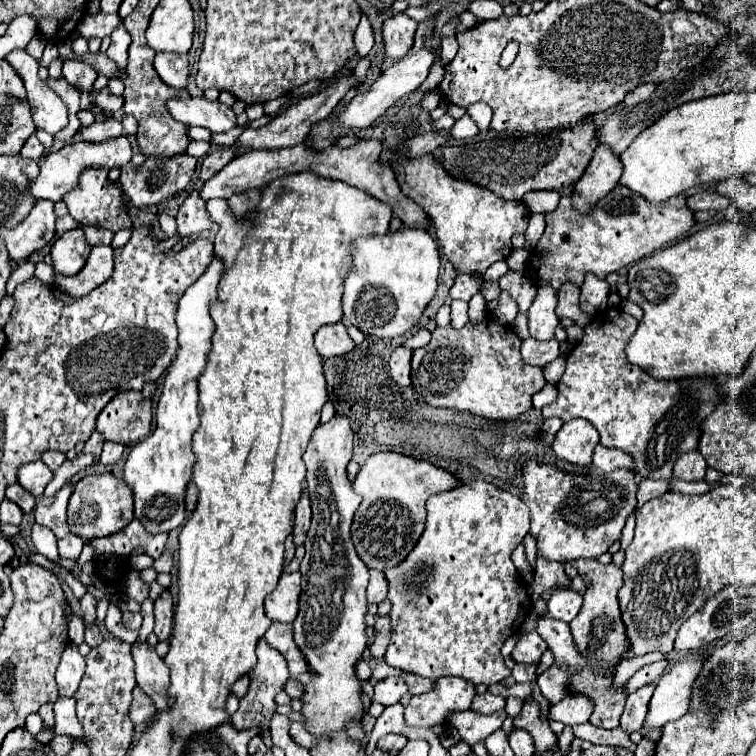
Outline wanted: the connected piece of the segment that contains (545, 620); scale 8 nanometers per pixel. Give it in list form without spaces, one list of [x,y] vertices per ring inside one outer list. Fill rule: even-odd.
[[[544,615],[536,625],[536,633],[554,653],[554,663],[538,677],[542,695],[554,705],[562,701],[562,697],[566,697],[568,679],[572,679],[576,671],[582,671],[588,665],[588,659],[580,655],[580,651],[576,651],[576,643],[566,623]]]

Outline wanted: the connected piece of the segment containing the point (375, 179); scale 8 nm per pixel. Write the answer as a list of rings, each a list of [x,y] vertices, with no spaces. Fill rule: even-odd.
[[[380,139],[362,141],[360,145],[354,145],[354,147],[348,147],[348,149],[330,147],[328,151],[322,151],[322,153],[306,149],[304,145],[296,145],[296,147],[290,147],[290,149],[276,149],[276,151],[248,151],[242,157],[232,159],[232,163],[228,163],[224,169],[220,169],[220,173],[212,175],[212,179],[204,181],[204,185],[198,189],[198,195],[204,201],[214,199],[214,197],[228,199],[234,193],[242,193],[242,191],[256,189],[256,187],[266,187],[268,183],[272,183],[278,177],[284,177],[284,175],[290,175],[290,173],[300,173],[300,171],[312,171],[312,173],[318,173],[322,177],[340,179],[340,181],[350,183],[358,189],[364,189],[364,191],[372,193],[376,199],[388,203],[392,207],[394,215],[398,219],[402,219],[404,225],[414,227],[414,229],[432,231],[432,223],[428,223],[424,209],[416,207],[416,203],[410,201],[400,191],[400,183],[396,183],[392,169],[378,163],[380,153],[382,153],[382,141]]]

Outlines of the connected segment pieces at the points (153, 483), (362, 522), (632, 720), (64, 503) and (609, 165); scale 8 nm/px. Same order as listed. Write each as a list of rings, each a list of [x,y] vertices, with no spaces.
[[[214,257],[204,275],[200,275],[200,279],[182,295],[176,315],[180,347],[174,363],[170,363],[166,369],[162,395],[156,407],[156,431],[130,449],[128,461],[124,465],[124,479],[128,481],[134,497],[136,519],[150,535],[168,533],[184,521],[184,491],[192,477],[194,463],[192,435],[198,427],[198,375],[204,369],[204,363],[208,363],[208,351],[214,335],[214,323],[208,307],[216,301],[222,273],[224,265],[218,257]]]
[[[374,453],[360,467],[352,487],[362,495],[362,503],[352,521],[352,543],[358,557],[370,569],[398,565],[416,545],[426,521],[426,499],[434,493],[450,491],[458,481],[444,469],[400,453]]]
[[[644,685],[638,691],[628,695],[626,707],[624,707],[624,713],[622,713],[622,719],[620,719],[620,729],[622,731],[632,733],[632,731],[640,731],[642,729],[652,691],[654,691],[654,685]]]
[[[66,483],[54,497],[50,497],[50,499],[40,497],[36,503],[36,509],[34,509],[36,521],[40,525],[46,525],[48,529],[52,529],[58,539],[62,539],[70,533],[68,525],[66,525],[66,507],[68,507],[70,495],[72,495],[72,485]]]
[[[596,147],[594,157],[582,175],[582,179],[572,187],[576,197],[574,197],[574,207],[582,213],[590,211],[590,207],[608,195],[608,191],[620,181],[622,167],[620,167],[620,155],[616,155],[610,147]]]

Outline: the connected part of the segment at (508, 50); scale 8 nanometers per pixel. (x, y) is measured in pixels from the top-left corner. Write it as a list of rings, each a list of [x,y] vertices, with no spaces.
[[[516,41],[510,42],[502,53],[499,65],[506,69],[515,60],[518,53],[519,44]]]

